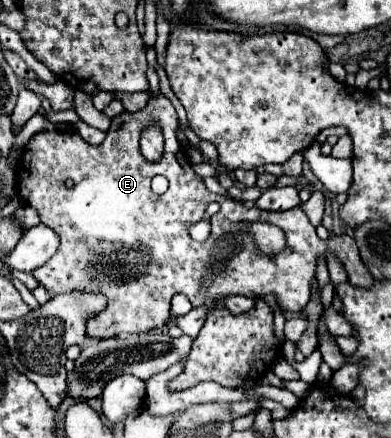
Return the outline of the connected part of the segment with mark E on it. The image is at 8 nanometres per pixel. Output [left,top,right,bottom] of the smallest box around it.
[16,96,374,338]

